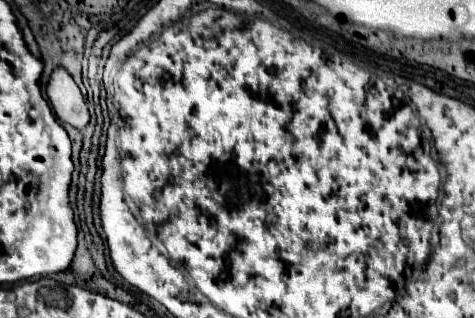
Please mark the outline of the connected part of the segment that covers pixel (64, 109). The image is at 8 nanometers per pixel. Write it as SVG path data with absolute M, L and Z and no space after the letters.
M57 66L51 72L51 78L49 78L49 84L47 84L45 92L47 92L49 104L55 112L55 116L61 122L71 124L79 130L83 130L87 126L87 122L89 122L87 104L81 96L79 86L75 84L71 74L63 66Z

